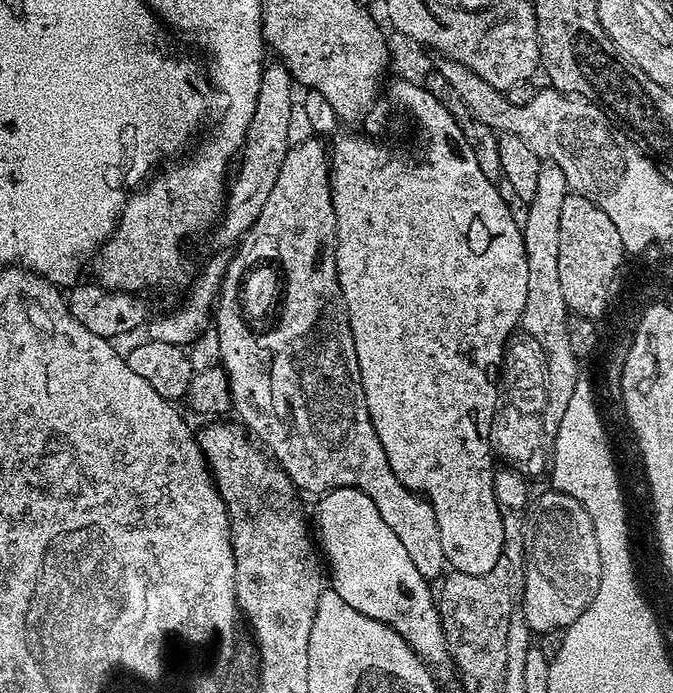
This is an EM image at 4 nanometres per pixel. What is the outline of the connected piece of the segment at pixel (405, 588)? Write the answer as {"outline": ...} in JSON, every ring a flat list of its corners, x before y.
{"outline":[[333,488,319,500,314,532,330,573,331,591,336,592,346,606,354,606,358,614,366,614,366,618,374,618,393,628,429,665,446,660,444,631,433,585,418,574,394,530,382,522,378,506,357,488]]}

